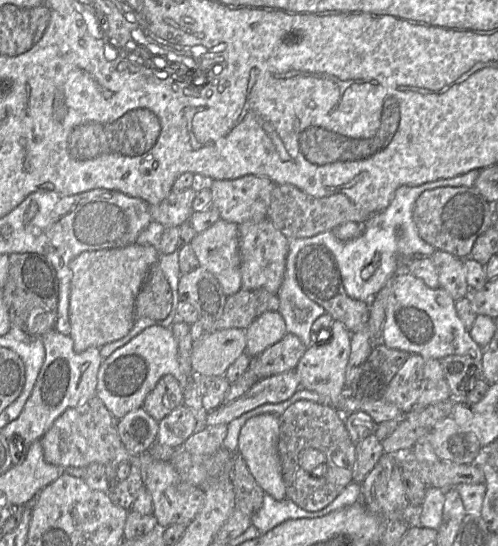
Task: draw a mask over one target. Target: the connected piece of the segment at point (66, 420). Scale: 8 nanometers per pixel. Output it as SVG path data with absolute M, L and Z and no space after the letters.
M96 395L83 404L66 409L41 439L44 459L61 469L102 464L109 484L114 487L118 482L119 465L132 457L120 439L117 420Z

